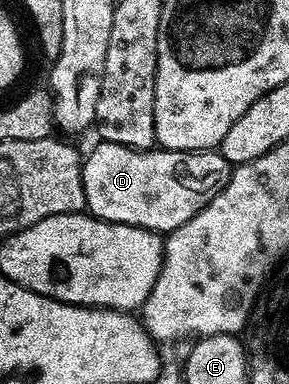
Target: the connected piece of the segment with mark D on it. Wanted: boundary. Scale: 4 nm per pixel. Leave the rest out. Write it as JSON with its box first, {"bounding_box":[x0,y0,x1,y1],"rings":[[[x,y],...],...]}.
{"bounding_box":[82,141,231,233],"rings":[[[98,141],[95,144],[90,152],[85,152],[82,161],[86,211],[109,223],[169,233],[196,217],[230,180],[231,163],[214,149],[137,151],[115,143]]]}

